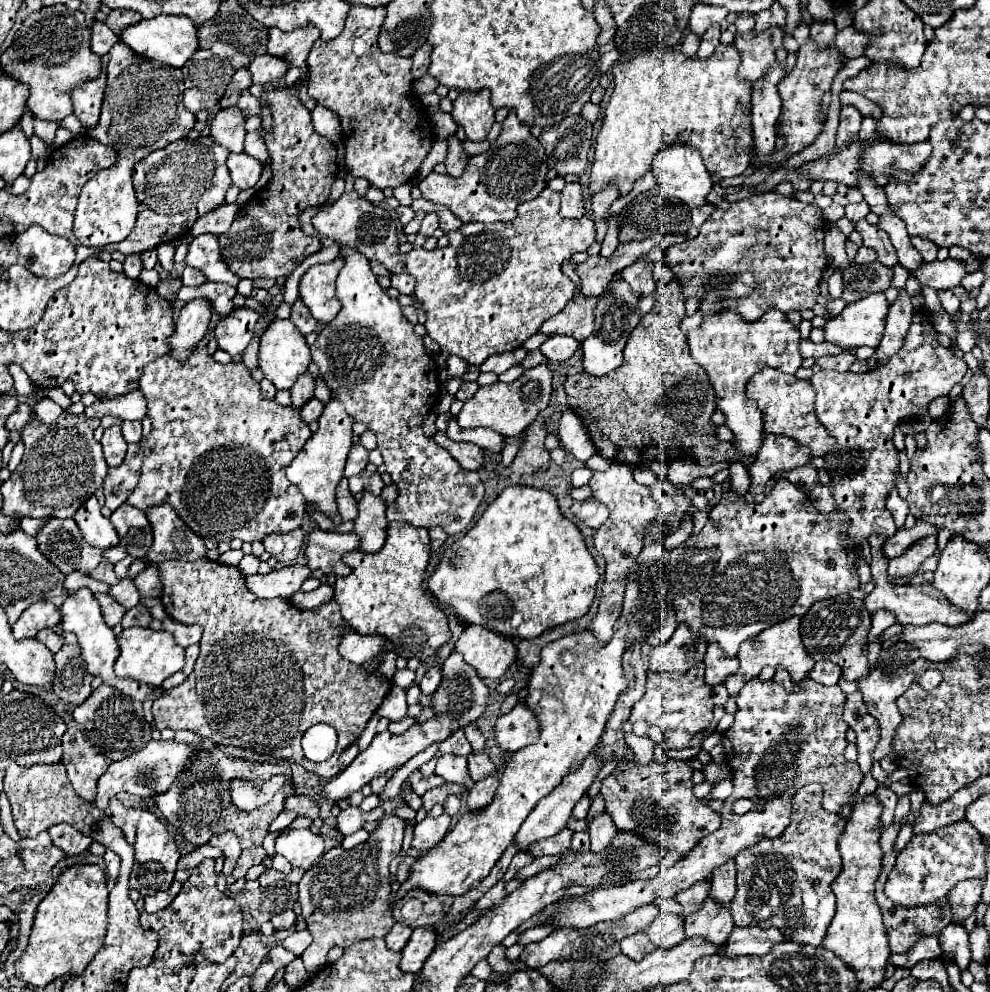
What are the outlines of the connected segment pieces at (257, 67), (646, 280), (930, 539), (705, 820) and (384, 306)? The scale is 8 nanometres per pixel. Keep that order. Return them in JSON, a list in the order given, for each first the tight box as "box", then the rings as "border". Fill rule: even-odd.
[{"box":[248,54,288,84],"border":[[[270,54],[258,56],[248,64],[248,72],[252,74],[252,84],[268,84],[286,74],[288,66],[282,58],[274,58]]]},{"box":[622,262,656,298],"border":[[[634,262],[632,266],[622,270],[622,278],[630,284],[632,292],[638,292],[640,298],[644,298],[656,290],[656,284],[652,278],[652,268],[654,268],[654,264]]]},{"box":[888,536,936,580],"border":[[[926,536],[918,542],[914,542],[904,554],[896,556],[888,564],[888,578],[900,580],[900,578],[914,578],[918,574],[920,564],[934,554],[936,550],[936,536]]]},{"box":[602,754,720,856],"border":[[[658,754],[648,766],[634,766],[626,772],[610,774],[602,786],[606,812],[622,832],[634,832],[648,844],[662,846],[664,852],[676,852],[686,856],[702,836],[720,828],[720,814],[708,804],[702,804],[692,792],[692,766],[688,760],[670,760],[666,754]]]},{"box":[312,246,484,534],"border":[[[340,246],[344,254],[344,266],[336,280],[336,296],[342,304],[338,316],[324,326],[312,344],[312,360],[318,364],[322,378],[326,380],[330,392],[346,404],[348,414],[356,422],[364,422],[378,440],[378,450],[382,452],[386,472],[392,476],[392,482],[398,486],[398,498],[388,506],[386,518],[398,522],[410,522],[412,526],[440,526],[446,534],[458,534],[470,526],[470,520],[480,506],[484,496],[484,486],[478,472],[464,470],[444,448],[440,448],[432,438],[422,432],[422,418],[440,398],[438,366],[426,354],[422,336],[418,336],[412,324],[400,310],[398,300],[388,298],[386,292],[378,286],[376,276],[372,274],[366,256],[356,248]]]}]

